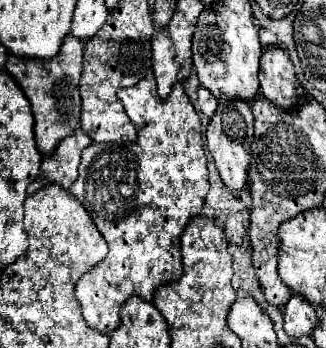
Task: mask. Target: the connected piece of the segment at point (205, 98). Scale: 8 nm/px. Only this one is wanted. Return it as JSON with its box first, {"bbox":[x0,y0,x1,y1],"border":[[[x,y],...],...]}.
{"bbox":[197,86,217,118],"border":[[[199,86],[197,96],[199,96],[201,112],[203,112],[207,118],[211,118],[211,116],[213,116],[213,112],[215,112],[215,108],[217,108],[217,98],[215,98],[211,92],[207,92],[207,88],[205,88],[205,86]]]}

